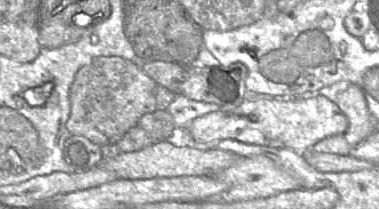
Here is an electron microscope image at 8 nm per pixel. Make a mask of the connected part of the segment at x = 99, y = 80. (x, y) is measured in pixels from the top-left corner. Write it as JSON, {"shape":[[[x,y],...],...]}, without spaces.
{"shape":[[[117,56],[99,57],[75,75],[69,92],[67,130],[100,146],[115,144],[137,125],[140,117],[156,110],[157,86],[143,68],[132,61]]]}

